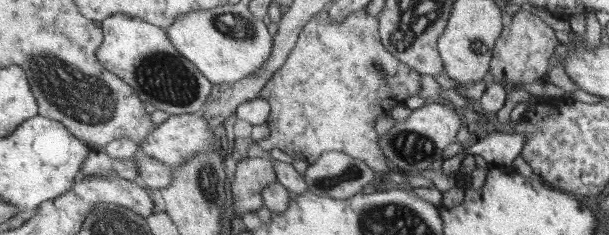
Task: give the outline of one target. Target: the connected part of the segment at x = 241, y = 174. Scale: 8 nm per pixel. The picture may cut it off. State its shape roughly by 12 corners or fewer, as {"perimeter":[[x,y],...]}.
{"perimeter":[[238,162],[231,192],[235,213],[264,205],[262,193],[277,182],[273,162]]}

